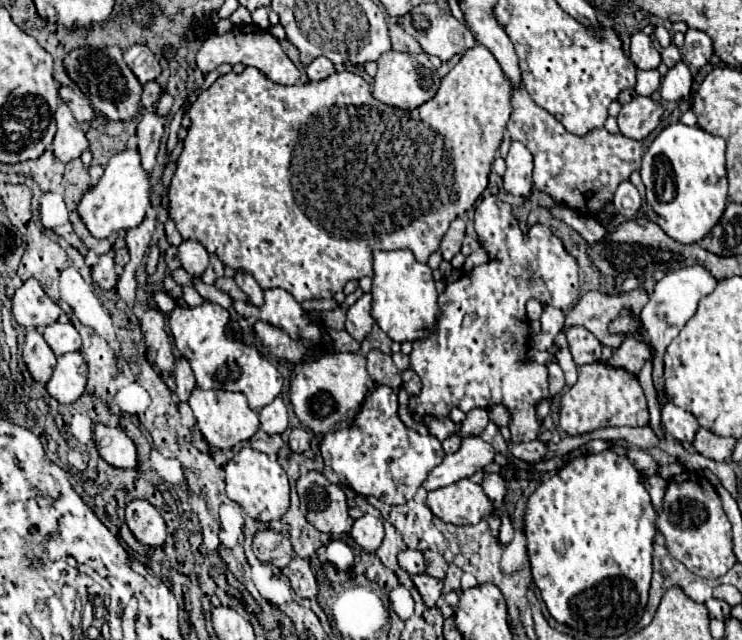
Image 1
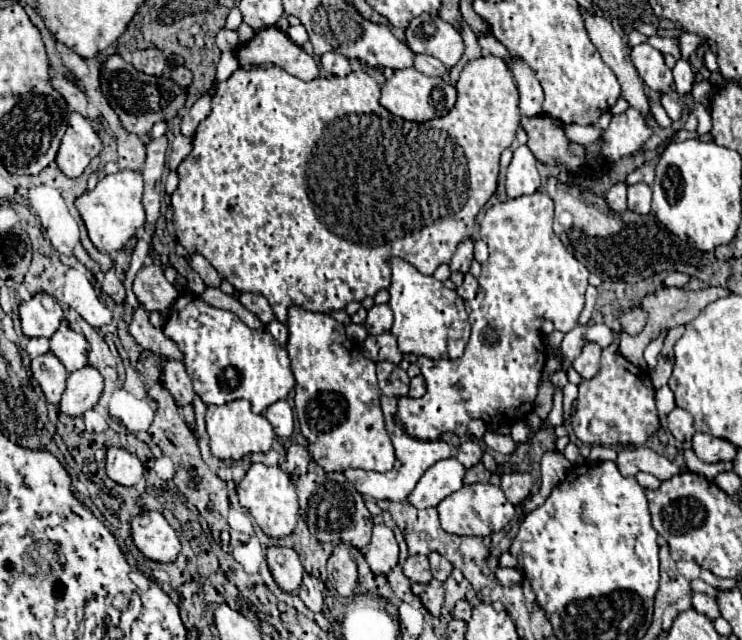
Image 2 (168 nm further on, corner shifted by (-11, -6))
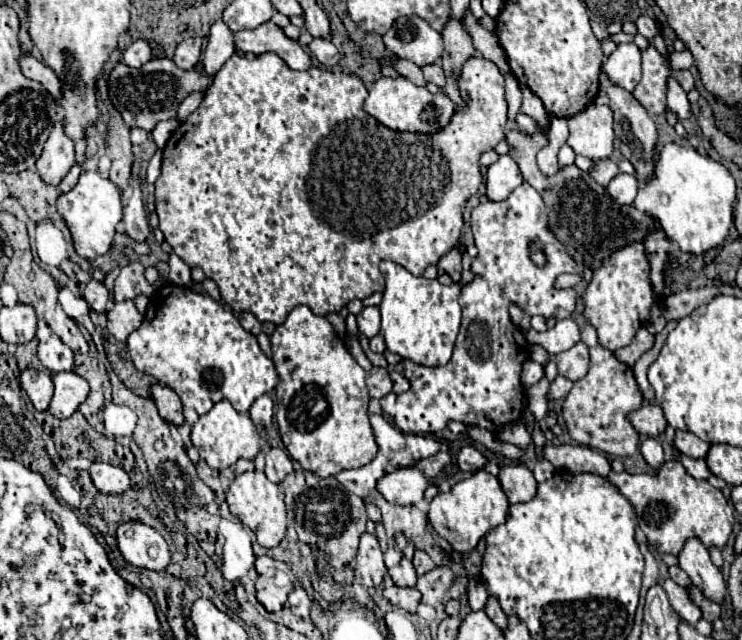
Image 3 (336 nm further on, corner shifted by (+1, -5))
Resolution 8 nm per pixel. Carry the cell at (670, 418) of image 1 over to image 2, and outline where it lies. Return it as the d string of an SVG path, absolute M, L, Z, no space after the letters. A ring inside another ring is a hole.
M674 408L668 416L666 416L666 428L670 430L670 434L682 444L686 440L692 440L694 436L694 418L682 410L682 408Z

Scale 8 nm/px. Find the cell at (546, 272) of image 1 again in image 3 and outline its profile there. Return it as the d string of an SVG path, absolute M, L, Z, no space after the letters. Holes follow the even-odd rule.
M522 183L518 189L514 189L510 197L504 201L498 203L482 201L478 207L474 207L472 233L478 247L478 255L472 259L472 273L476 273L476 279L461 288L459 303L462 308L462 319L452 359L444 367L426 367L426 365L416 365L412 361L404 361L404 377L410 381L410 389L406 393L388 395L380 399L382 411L392 417L394 425L402 433L436 433L446 429L448 421L460 421L464 425L484 427L494 433L500 427L518 421L522 417L526 391L520 383L520 371L522 363L530 359L530 345L522 335L522 331L512 323L508 307L516 303L522 311L528 311L528 315L544 315L546 319L554 317L556 320L570 317L576 309L576 291L572 287L570 289L554 287L558 275L576 273L576 263L566 255L564 245L560 245L556 237L552 237L546 223L548 217L544 201L540 193L528 183ZM532 241L540 241L542 251L546 255L546 265L536 265L530 259Z

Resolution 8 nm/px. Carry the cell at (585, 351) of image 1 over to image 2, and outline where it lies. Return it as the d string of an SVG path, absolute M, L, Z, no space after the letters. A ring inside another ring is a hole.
M588 342L588 344L584 346L582 354L572 362L574 370L576 370L584 380L588 380L588 378L592 378L592 376L596 376L596 374L598 374L600 352L602 352L602 350L600 350L600 346L598 346L598 344Z

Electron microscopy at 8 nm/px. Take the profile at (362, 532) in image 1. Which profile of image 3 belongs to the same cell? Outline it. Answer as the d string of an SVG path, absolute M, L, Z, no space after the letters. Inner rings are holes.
M364 533L360 537L360 549L354 563L356 581L364 587L378 587L386 575L384 567L384 553L380 549L380 543L374 535Z

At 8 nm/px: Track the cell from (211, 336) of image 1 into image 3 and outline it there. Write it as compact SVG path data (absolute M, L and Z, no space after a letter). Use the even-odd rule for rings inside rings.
M164 285L150 295L150 303L144 315L140 329L136 329L128 337L128 351L132 355L134 365L158 379L164 385L170 385L184 405L194 407L198 415L204 415L212 409L214 403L228 399L238 413L248 413L250 405L260 397L270 393L280 377L270 357L266 357L256 341L256 337L242 329L232 311L224 309L218 301L214 301L206 293L196 293L188 287Z

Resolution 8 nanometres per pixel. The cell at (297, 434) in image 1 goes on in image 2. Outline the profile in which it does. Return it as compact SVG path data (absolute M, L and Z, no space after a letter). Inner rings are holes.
M290 444L290 448L286 450L286 458L284 462L280 464L282 470L290 476L300 476L306 472L308 468L308 462L310 462L310 456L308 456L308 450L298 446L298 444Z

